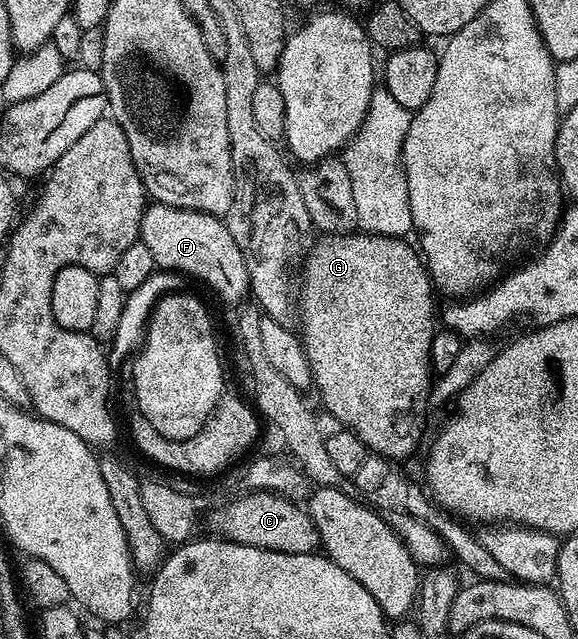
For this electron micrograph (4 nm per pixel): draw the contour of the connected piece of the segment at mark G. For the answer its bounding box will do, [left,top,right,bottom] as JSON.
[300,230,436,462]

